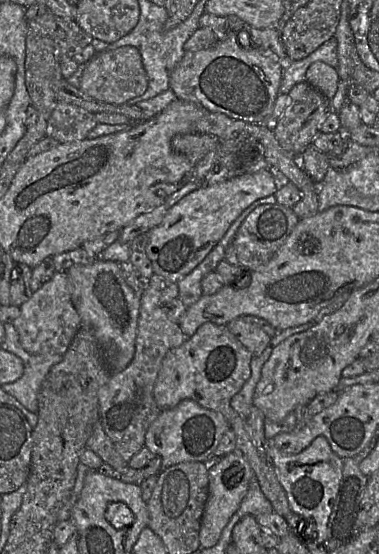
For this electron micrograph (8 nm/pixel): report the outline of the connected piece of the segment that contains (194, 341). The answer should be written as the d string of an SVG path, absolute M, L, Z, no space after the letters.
M207 322L196 333L188 337L178 347L172 348L165 355L154 386L154 399L162 409L175 407L184 399L192 399L202 407L221 413L236 434L236 449L250 464L253 475L274 511L285 517L291 511L285 490L277 476L273 463L263 460L251 435L248 418L242 418L232 407L231 399L243 387L251 375L252 353L245 348L229 331L227 325Z

